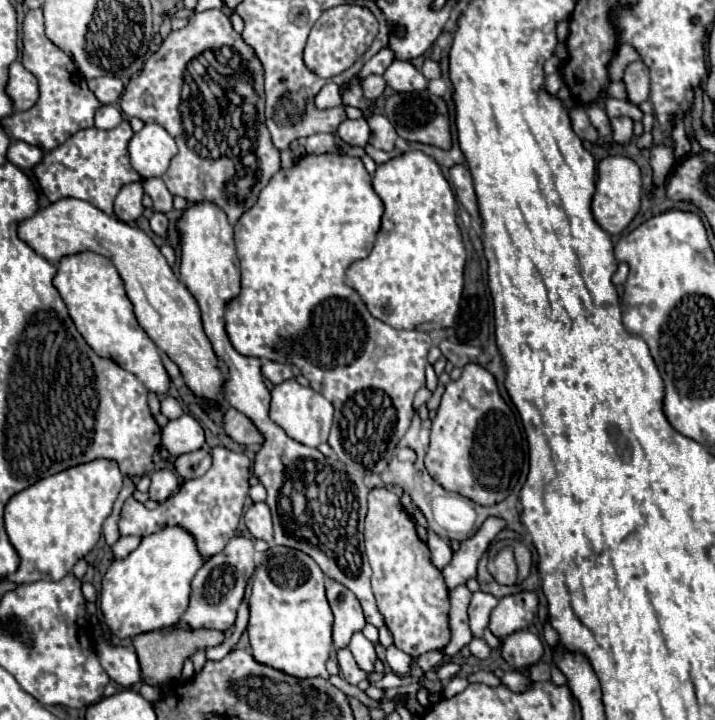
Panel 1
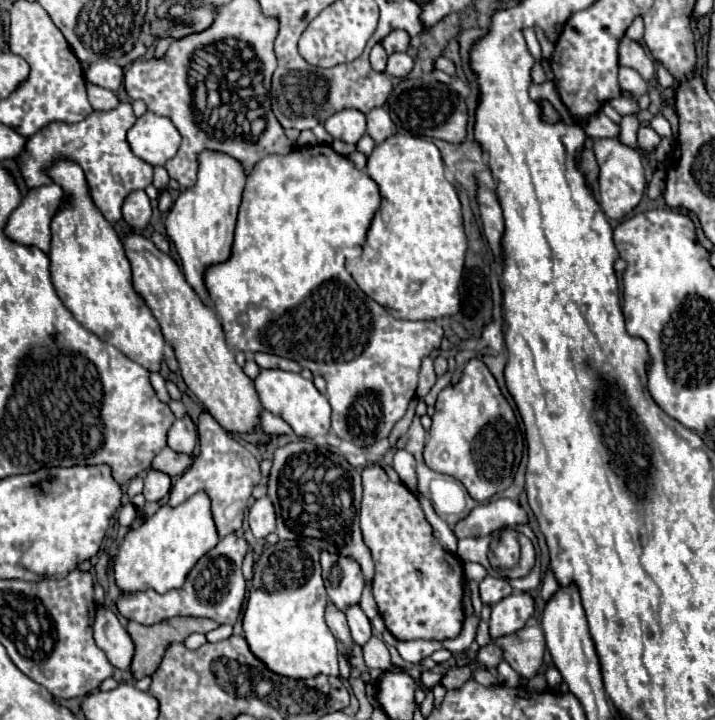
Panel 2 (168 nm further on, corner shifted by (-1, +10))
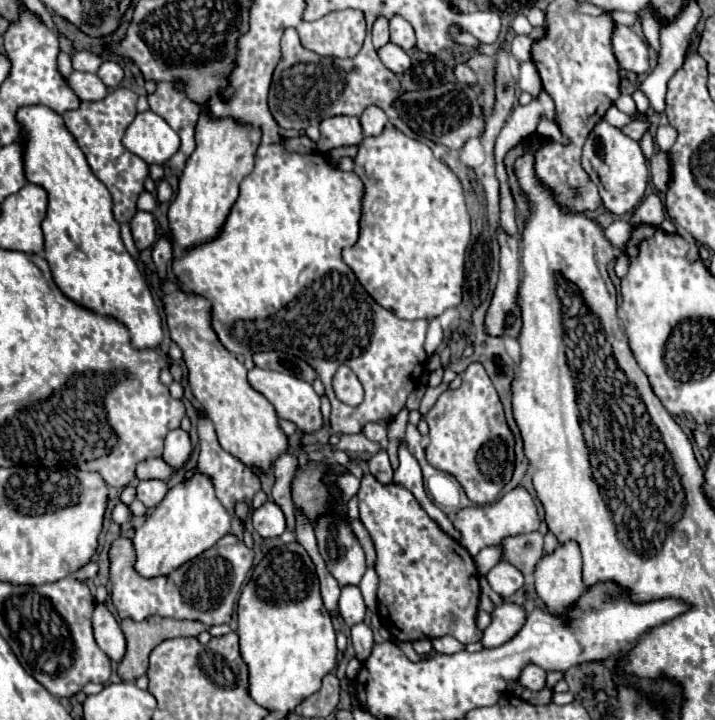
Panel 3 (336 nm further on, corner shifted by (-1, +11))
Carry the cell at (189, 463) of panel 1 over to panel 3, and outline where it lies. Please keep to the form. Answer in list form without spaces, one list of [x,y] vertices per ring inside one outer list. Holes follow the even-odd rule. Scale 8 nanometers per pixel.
[[[164,458],[144,460],[144,462],[140,462],[138,468],[136,468],[136,476],[138,476],[138,480],[150,480],[150,478],[168,480],[172,474],[174,474],[174,468],[172,468]]]

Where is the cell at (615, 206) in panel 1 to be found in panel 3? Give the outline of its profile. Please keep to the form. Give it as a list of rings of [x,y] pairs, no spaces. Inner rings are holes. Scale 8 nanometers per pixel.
[[[600,120],[586,138],[586,144],[582,148],[582,168],[598,186],[604,208],[616,216],[634,210],[646,192],[648,164],[640,150],[640,144],[624,136],[616,126],[610,126],[606,120]]]

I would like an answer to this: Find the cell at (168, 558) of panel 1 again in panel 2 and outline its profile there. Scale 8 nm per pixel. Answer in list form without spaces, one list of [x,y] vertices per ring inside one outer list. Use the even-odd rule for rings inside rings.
[[[204,491],[194,493],[188,501],[170,507],[162,505],[152,517],[148,517],[142,525],[132,527],[118,549],[114,561],[114,577],[122,591],[132,593],[138,589],[154,589],[158,593],[166,593],[170,589],[178,589],[188,571],[196,565],[196,561],[216,547],[220,541],[216,523],[212,519],[212,509],[208,495]]]

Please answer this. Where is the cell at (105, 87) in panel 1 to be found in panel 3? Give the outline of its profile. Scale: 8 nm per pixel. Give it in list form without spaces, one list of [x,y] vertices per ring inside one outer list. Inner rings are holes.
[[[106,60],[106,62],[100,66],[98,76],[100,76],[100,80],[102,80],[108,88],[116,88],[116,86],[122,82],[124,72],[122,72],[122,66],[120,66],[118,62]]]

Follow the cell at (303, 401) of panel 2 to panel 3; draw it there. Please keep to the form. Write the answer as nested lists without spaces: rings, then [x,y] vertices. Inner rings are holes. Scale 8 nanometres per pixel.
[[[252,368],[248,372],[248,382],[254,390],[258,390],[260,394],[264,394],[268,398],[268,402],[274,406],[274,410],[278,412],[280,418],[294,422],[302,434],[318,432],[323,426],[320,396],[314,392],[312,384],[308,384],[308,382],[304,382],[292,374],[282,374],[282,372],[262,370],[262,368]]]

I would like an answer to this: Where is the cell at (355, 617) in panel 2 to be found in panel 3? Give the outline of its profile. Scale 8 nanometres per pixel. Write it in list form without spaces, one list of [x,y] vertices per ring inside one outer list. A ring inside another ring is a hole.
[[[356,586],[352,588],[342,588],[340,596],[340,614],[348,626],[364,622],[366,616],[366,604],[360,596],[360,590]]]

